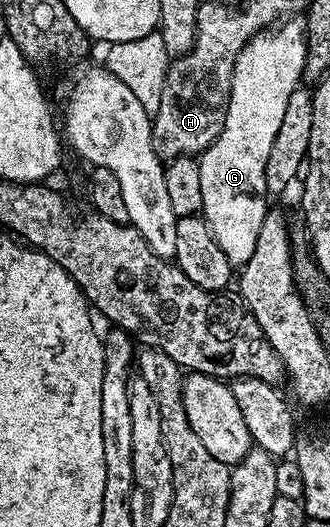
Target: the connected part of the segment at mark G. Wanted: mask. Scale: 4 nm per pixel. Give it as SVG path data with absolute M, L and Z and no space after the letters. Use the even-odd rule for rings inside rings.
M289 18L280 26L254 36L237 55L225 125L217 141L199 156L201 165L199 178L203 181L203 206L200 215L208 222L211 234L215 234L215 242L219 242L219 250L227 254L229 263L234 266L244 266L255 254L255 244L259 242L263 220L271 210L271 204L265 201L265 196L270 195L265 177L267 160L271 158L271 146L275 146L275 134L279 134L279 126L283 126L283 114L287 110L287 102L302 83L301 76L306 75L307 28L302 21L301 24L299 21L300 19L297 18Z

